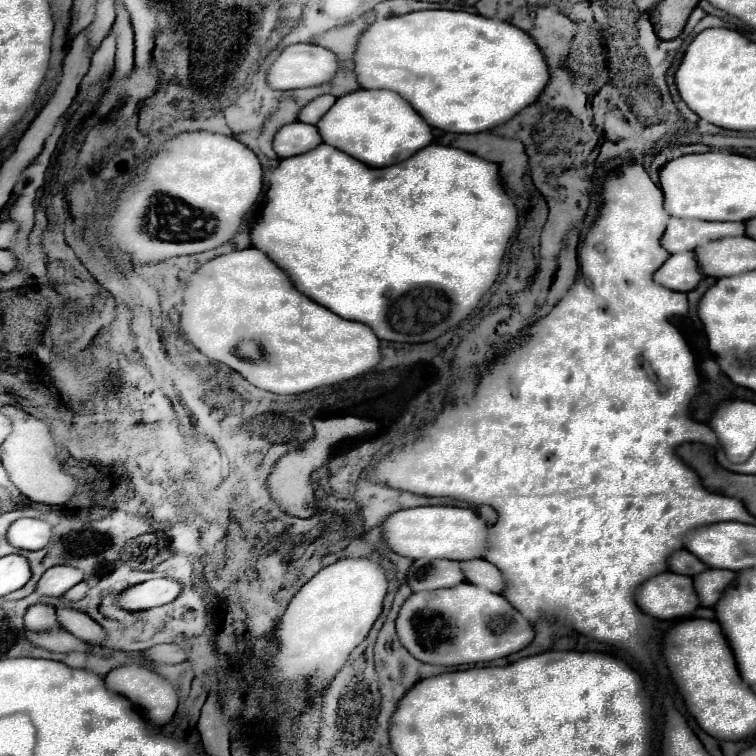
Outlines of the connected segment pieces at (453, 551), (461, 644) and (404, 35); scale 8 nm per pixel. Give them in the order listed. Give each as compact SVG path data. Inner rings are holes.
M420 506L406 508L390 514L382 522L382 540L398 556L412 560L418 558L448 558L448 560L470 560L480 558L486 548L488 526L470 508L458 506Z
M464 582L464 584L458 584L456 588L440 588L436 592L416 592L412 594L400 608L398 612L398 618L396 618L396 632L398 632L398 638L400 642L404 644L404 648L408 648L408 652L412 652L412 656L416 656L420 662L426 662L426 664L442 664L442 666L458 666L458 664L476 664L476 662L490 662L494 658L504 658L508 654L514 654L522 648L526 648L532 638L534 638L534 628L532 624L520 614L516 612L504 596L500 594L494 594L494 592L488 592L480 586L474 586L470 582ZM416 610L430 610L434 614L438 614L442 618L442 638L430 646L430 648L424 648L416 642L416 638L404 638L404 618L412 618L416 614Z
M420 10L380 18L362 32L352 62L360 88L400 92L400 96L404 96L404 100L408 100L432 128L458 134L476 134L504 124L532 104L550 78L540 48L526 32L508 22L462 10Z

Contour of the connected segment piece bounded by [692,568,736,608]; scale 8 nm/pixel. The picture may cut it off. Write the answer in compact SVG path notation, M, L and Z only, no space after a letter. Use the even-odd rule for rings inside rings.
M708 568L708 572L700 572L700 576L694 576L692 580L696 584L696 594L700 596L700 606L712 608L720 600L726 586L734 580L734 576L734 572L714 568Z

